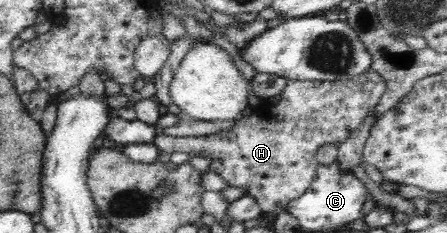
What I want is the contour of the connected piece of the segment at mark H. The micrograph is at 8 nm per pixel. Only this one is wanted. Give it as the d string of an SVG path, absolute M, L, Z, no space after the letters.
M373 68L346 82L326 81L293 81L289 80L284 88L283 100L271 107L267 116L252 113L236 120L234 127L228 131L218 131L213 135L203 137L171 137L161 134L155 138L154 144L159 150L167 153L189 153L191 156L201 155L211 157L214 161L222 161L221 177L228 184L227 187L242 187L244 196L250 196L258 202L264 214L286 210L291 200L298 199L307 191L307 185L314 179L315 169L318 165L316 151L318 147L327 144L336 144L348 139L359 126L368 113L372 112L386 92L387 84Z

